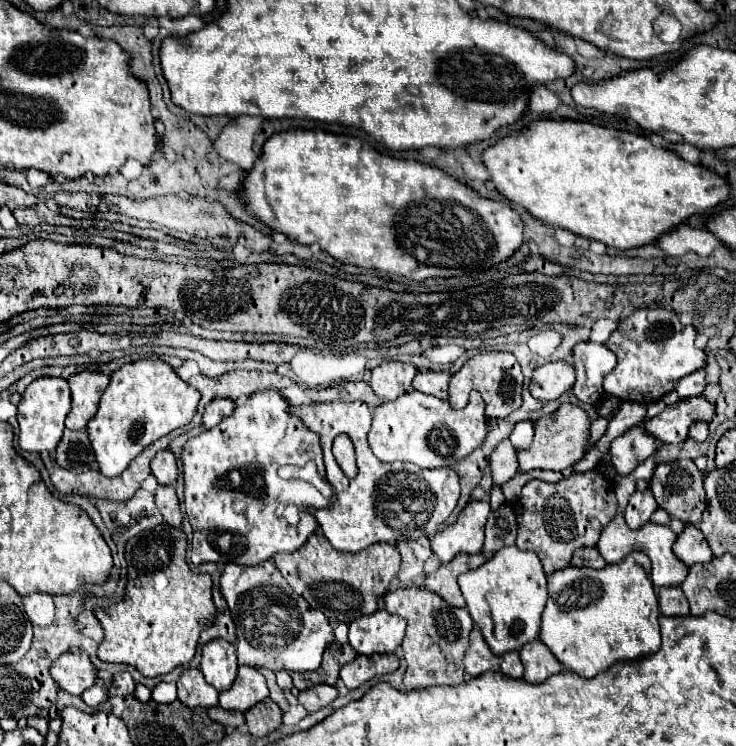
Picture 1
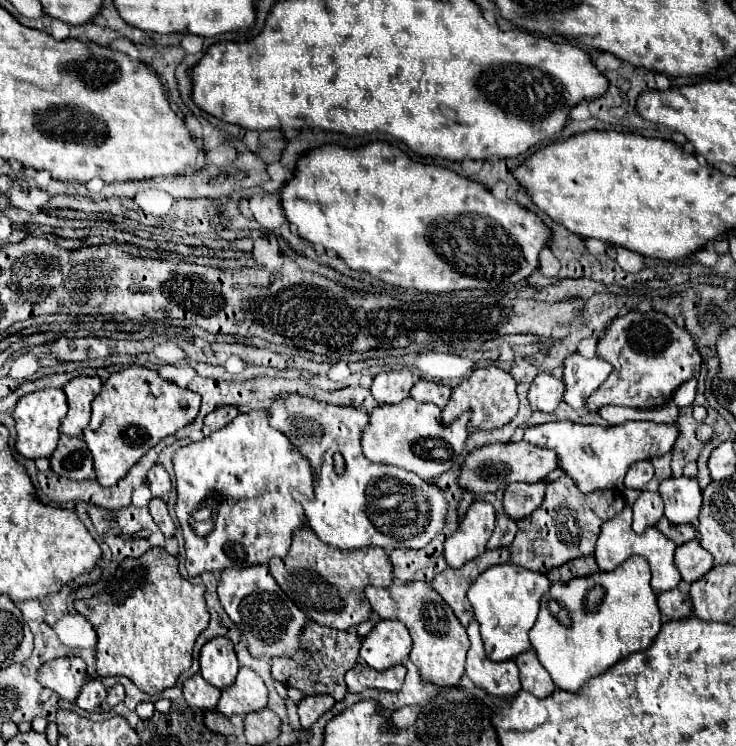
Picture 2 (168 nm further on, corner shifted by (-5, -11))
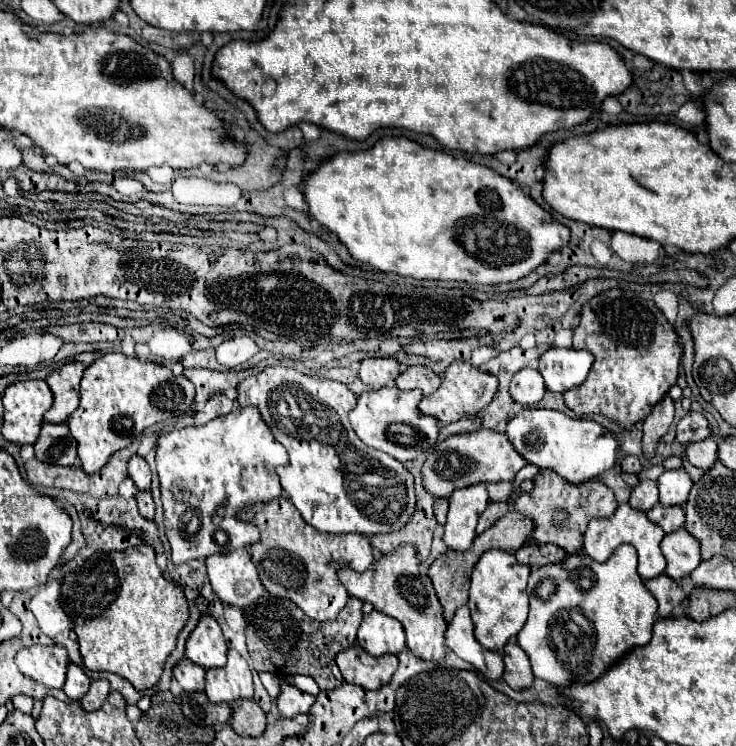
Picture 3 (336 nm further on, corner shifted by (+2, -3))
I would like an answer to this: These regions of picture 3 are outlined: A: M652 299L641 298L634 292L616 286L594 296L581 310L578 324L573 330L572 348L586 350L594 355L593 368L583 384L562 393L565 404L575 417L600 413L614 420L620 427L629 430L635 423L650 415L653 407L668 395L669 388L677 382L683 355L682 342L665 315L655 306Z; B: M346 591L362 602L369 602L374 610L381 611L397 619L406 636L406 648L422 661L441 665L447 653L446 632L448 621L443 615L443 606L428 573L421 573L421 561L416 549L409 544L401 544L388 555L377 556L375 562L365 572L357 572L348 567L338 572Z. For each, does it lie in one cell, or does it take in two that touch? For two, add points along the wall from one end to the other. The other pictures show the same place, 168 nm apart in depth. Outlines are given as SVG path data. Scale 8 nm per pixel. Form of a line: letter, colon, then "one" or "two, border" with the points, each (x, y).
A: one
B: one

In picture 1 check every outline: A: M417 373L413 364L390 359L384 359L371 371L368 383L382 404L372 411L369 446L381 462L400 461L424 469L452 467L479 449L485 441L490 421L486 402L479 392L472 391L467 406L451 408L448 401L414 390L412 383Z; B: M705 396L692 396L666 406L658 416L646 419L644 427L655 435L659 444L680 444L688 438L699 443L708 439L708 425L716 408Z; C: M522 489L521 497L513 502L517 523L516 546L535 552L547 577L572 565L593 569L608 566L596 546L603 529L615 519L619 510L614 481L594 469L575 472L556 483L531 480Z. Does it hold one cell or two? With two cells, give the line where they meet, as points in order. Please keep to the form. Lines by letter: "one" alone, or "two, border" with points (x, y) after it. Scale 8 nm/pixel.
A: two, border (413, 390), (407, 391), (397, 399), (382, 403)
B: two, border (708, 424), (697, 420), (688, 429), (688, 437)
C: two, border (595, 547), (580, 547), (571, 556), (570, 562), (572, 564)

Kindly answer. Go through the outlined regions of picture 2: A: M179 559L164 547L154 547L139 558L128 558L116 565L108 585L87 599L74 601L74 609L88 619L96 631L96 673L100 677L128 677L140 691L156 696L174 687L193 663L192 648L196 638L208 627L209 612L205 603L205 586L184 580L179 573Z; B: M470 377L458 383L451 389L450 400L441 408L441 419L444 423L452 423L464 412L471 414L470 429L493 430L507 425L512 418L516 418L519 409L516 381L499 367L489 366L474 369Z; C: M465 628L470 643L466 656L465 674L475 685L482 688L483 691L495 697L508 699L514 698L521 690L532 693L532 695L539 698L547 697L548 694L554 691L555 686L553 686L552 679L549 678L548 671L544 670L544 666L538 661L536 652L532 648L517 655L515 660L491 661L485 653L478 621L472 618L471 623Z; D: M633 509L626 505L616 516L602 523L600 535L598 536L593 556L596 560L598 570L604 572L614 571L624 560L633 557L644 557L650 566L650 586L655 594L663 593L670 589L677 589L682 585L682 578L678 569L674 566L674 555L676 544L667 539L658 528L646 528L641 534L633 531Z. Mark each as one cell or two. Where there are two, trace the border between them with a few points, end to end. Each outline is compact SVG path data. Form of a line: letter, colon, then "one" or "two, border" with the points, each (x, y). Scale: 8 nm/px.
A: one
B: one
C: two, border (515, 660), (519, 675), (521, 689)
D: one

